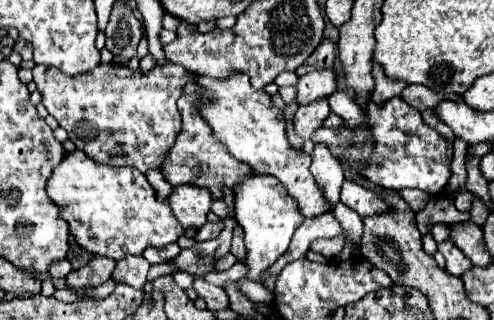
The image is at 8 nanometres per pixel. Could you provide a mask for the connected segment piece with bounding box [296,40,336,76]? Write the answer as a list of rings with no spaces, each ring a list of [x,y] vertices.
[[[324,40],[316,50],[314,50],[314,56],[310,56],[306,62],[310,64],[302,64],[302,68],[296,70],[298,76],[302,74],[308,74],[310,70],[322,70],[322,68],[332,68],[334,64],[334,58],[336,58],[336,46],[330,42],[330,40]]]

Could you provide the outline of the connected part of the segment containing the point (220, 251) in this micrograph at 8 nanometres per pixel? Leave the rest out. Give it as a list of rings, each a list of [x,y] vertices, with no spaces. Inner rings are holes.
[[[224,220],[224,230],[206,242],[198,242],[198,250],[182,250],[178,254],[178,258],[174,260],[174,264],[194,276],[204,276],[208,272],[214,272],[214,266],[218,262],[218,258],[222,258],[224,254],[230,252],[230,238],[232,238],[232,230],[236,226],[234,220]]]

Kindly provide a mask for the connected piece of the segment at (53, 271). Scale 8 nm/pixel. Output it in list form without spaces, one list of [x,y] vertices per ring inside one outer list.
[[[56,260],[56,262],[50,264],[48,274],[50,274],[52,278],[62,278],[62,276],[66,276],[70,270],[72,270],[72,266],[70,266],[68,260]]]

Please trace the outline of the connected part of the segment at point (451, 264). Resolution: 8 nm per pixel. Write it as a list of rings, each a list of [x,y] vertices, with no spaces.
[[[446,240],[446,242],[438,244],[438,250],[444,254],[444,258],[446,258],[446,270],[452,276],[460,278],[462,274],[466,274],[472,268],[472,262],[466,258],[466,254],[462,254],[462,250],[458,250],[454,246],[452,240]]]

